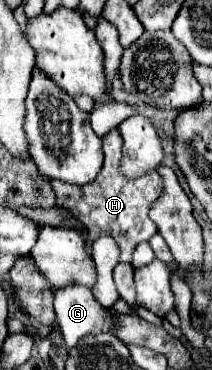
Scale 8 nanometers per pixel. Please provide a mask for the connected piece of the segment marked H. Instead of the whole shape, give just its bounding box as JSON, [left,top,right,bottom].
[53,129,163,265]

